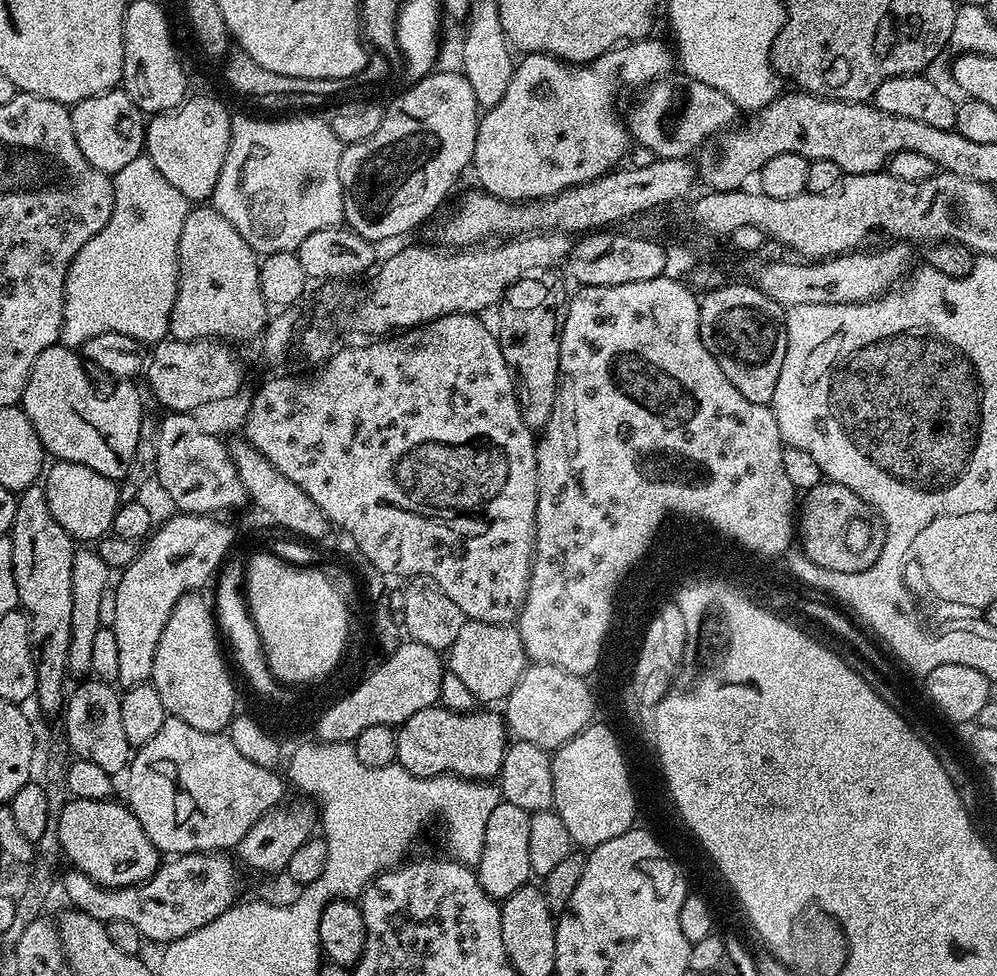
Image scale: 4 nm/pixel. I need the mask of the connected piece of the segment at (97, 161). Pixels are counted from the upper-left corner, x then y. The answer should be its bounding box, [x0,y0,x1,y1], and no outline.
[71,90,146,174]

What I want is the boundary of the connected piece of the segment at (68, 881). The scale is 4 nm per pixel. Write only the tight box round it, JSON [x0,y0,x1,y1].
[64,852,240,946]

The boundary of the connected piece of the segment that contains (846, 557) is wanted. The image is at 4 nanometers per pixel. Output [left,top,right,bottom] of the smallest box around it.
[798,482,884,574]

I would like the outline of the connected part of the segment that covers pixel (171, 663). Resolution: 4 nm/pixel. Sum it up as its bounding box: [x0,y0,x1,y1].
[150,594,238,732]

